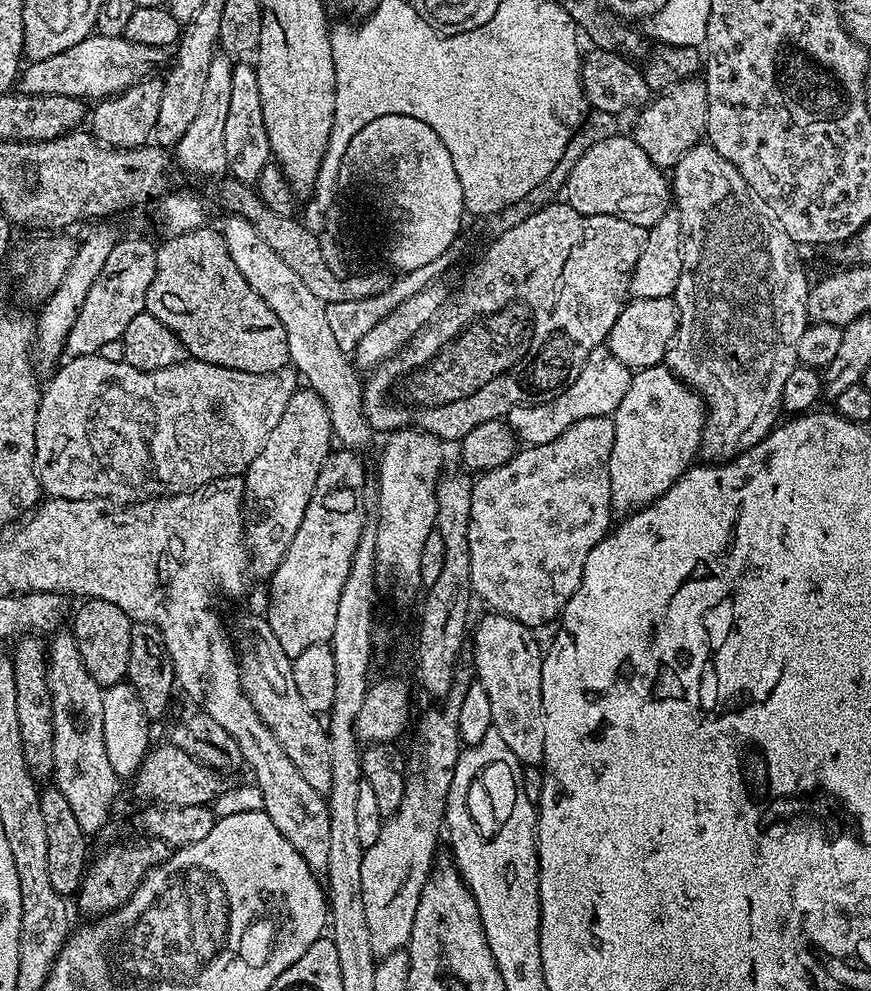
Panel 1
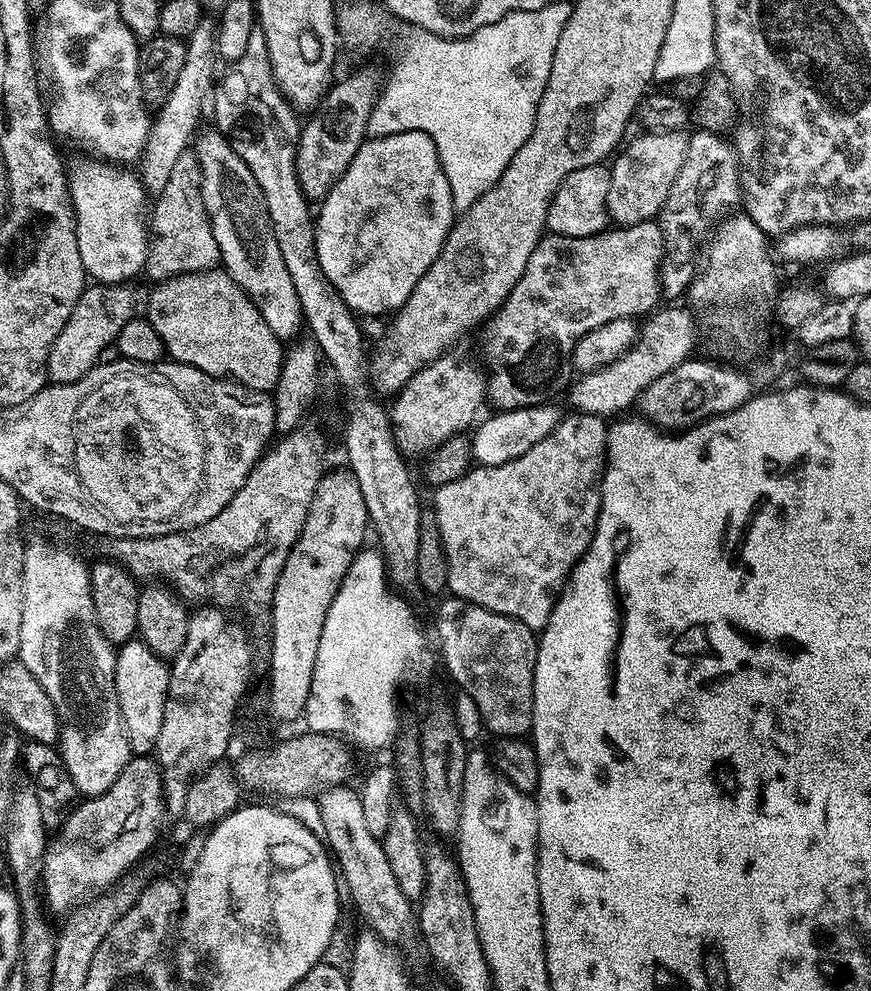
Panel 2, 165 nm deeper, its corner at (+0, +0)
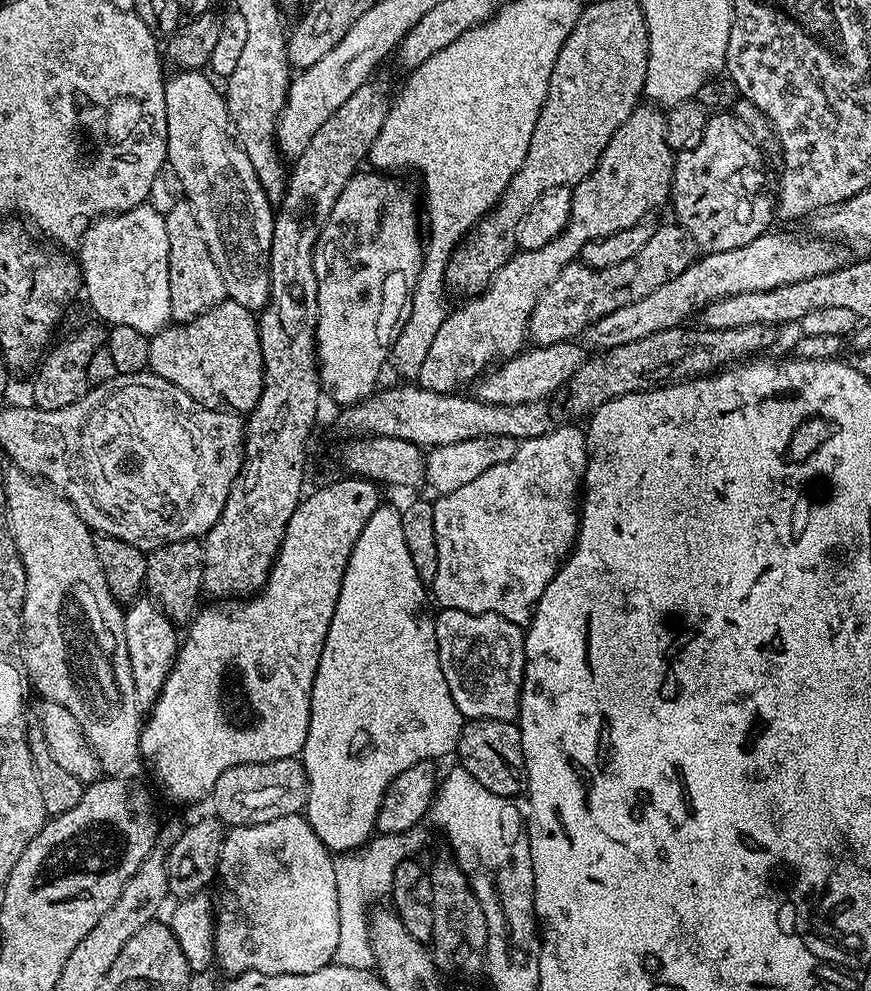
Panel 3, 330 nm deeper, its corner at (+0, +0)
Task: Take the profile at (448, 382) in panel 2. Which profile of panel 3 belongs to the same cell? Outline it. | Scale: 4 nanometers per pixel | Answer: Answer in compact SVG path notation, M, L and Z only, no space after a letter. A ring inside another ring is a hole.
M638 106L622 122L597 168L586 178L575 181L570 218L558 238L538 250L517 251L495 272L483 292L465 299L461 308L449 311L422 362L419 387L452 394L463 389L460 387L467 380L475 382L497 362L515 356L529 339L528 323L542 290L579 257L582 246L639 224L651 217L655 208L669 203L676 156L664 137L665 113L656 106L644 107Z

